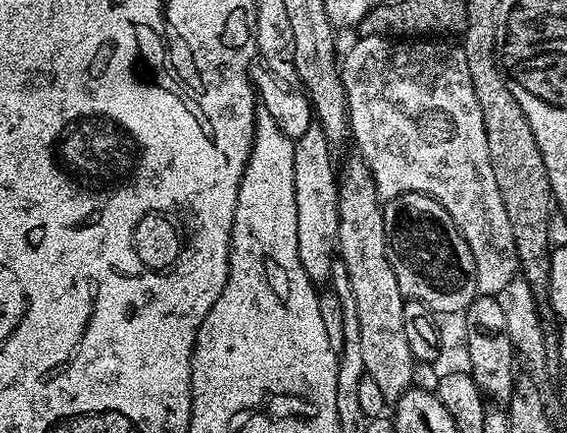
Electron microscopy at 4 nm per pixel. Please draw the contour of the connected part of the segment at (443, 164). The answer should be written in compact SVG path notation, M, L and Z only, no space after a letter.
M360 37L348 49L348 54L343 54L339 62L340 78L346 91L348 104L348 128L351 140L356 140L360 148L359 156L376 184L376 191L381 198L391 199L403 193L421 193L430 196L450 213L451 219L457 224L458 231L469 244L473 252L474 265L477 267L477 294L486 297L495 297L518 275L520 268L518 251L515 250L514 233L511 231L509 216L503 207L502 195L499 194L497 180L494 179L493 168L490 163L489 148L486 141L486 123L482 123L482 107L478 107L478 95L474 95L474 83L470 83L470 71L466 67L466 55L459 44L451 45L448 39L393 39L390 37Z

